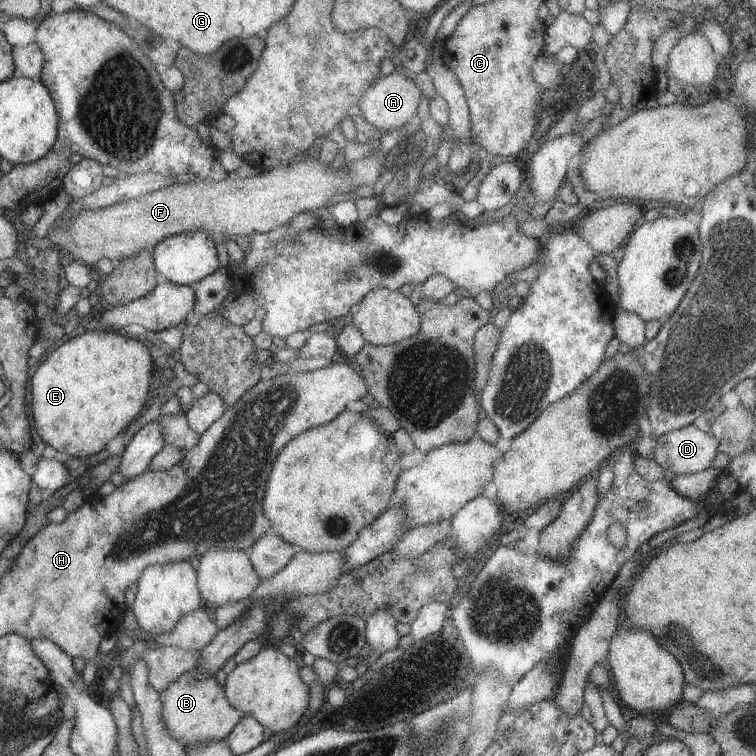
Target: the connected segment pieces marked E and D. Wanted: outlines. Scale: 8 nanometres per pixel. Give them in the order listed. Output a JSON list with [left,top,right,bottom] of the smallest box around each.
[[31,331,158,458],[653,425,718,475]]

